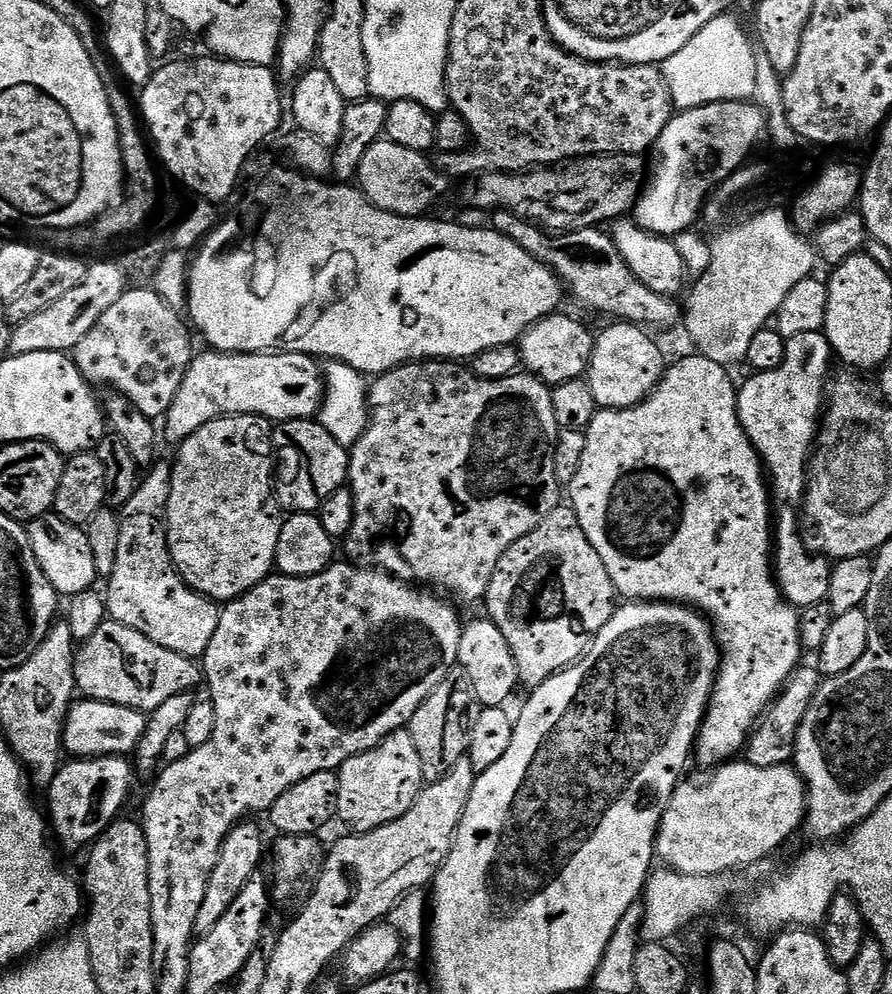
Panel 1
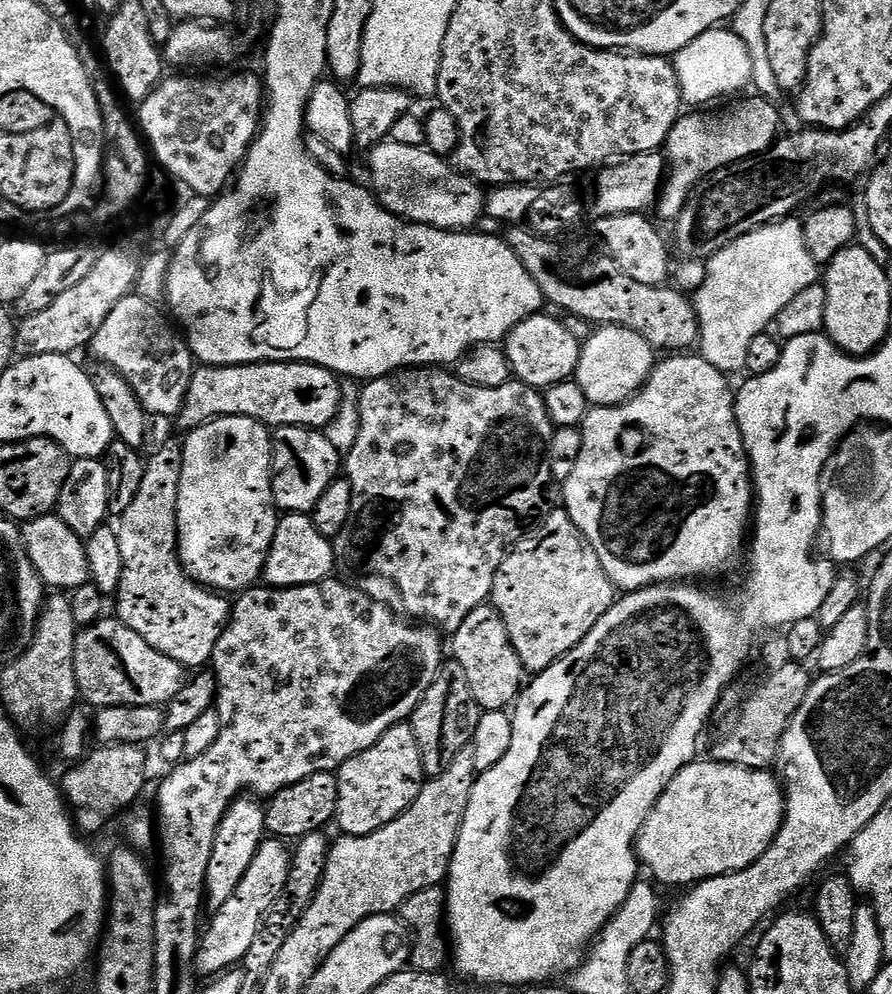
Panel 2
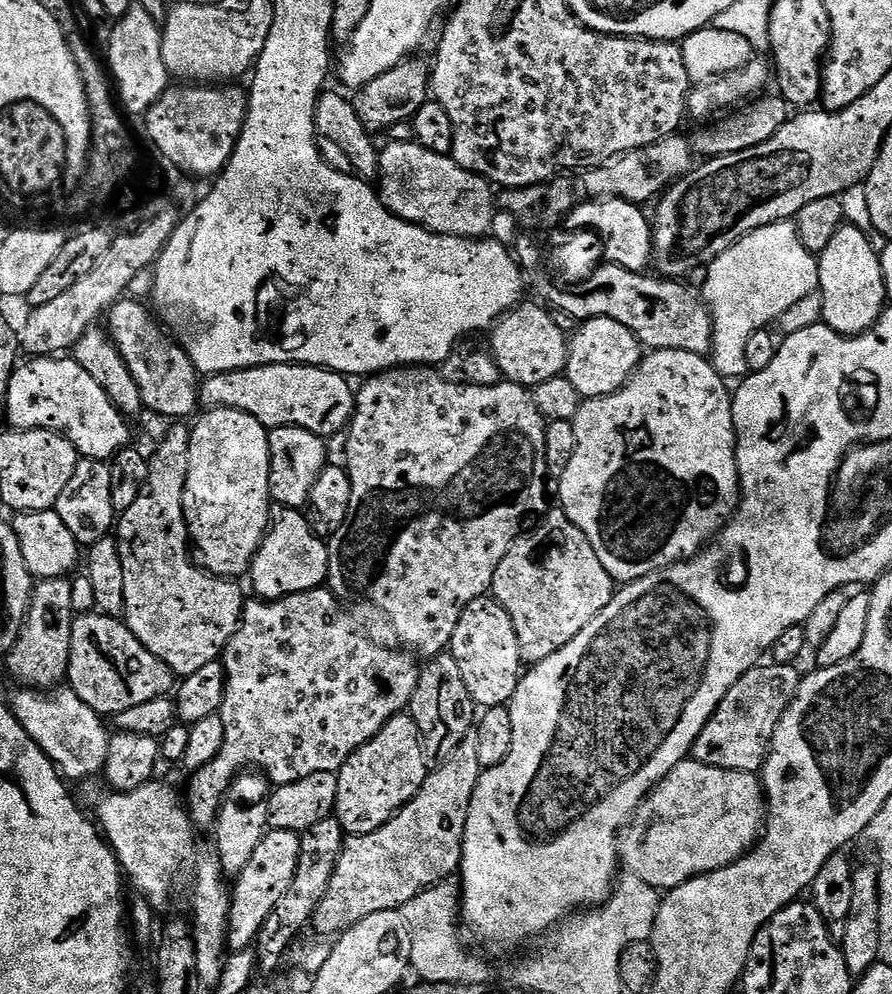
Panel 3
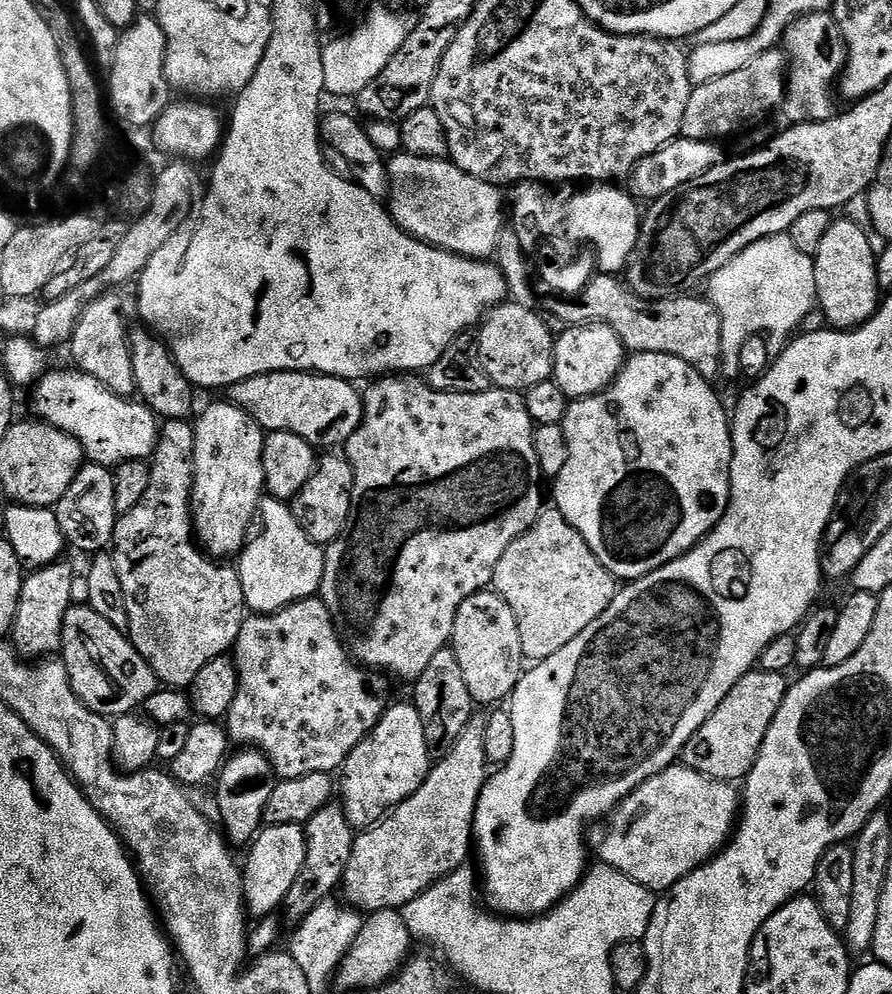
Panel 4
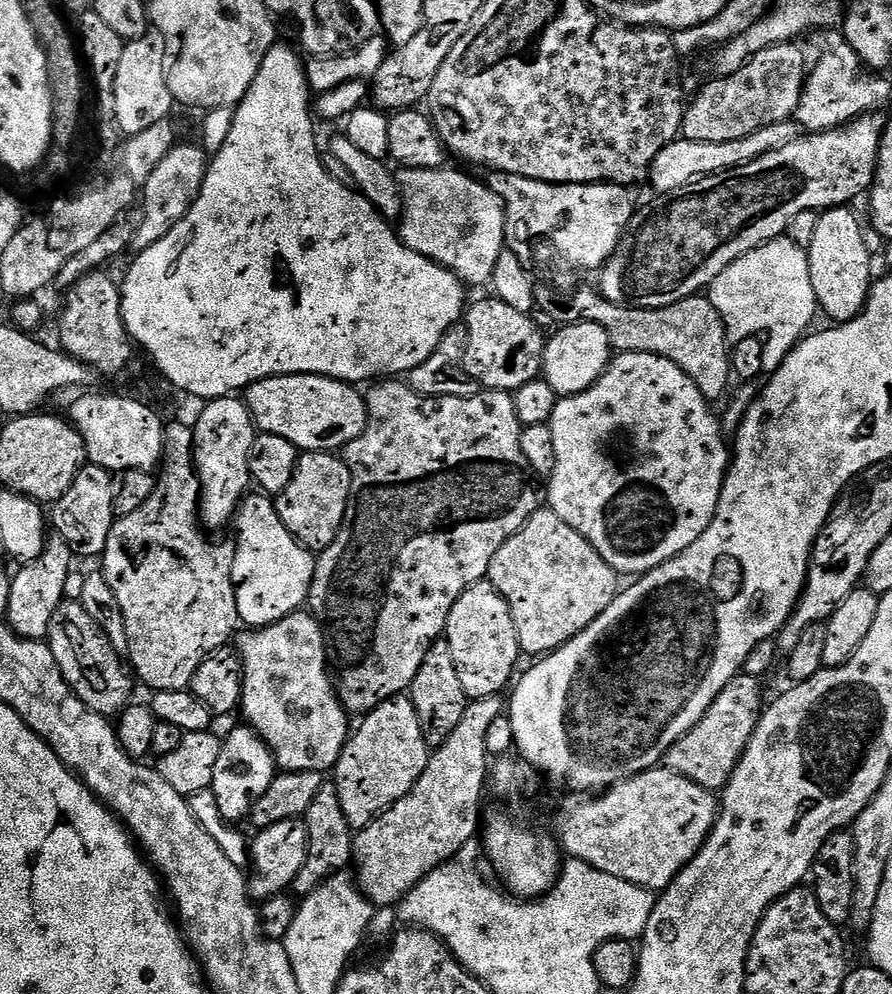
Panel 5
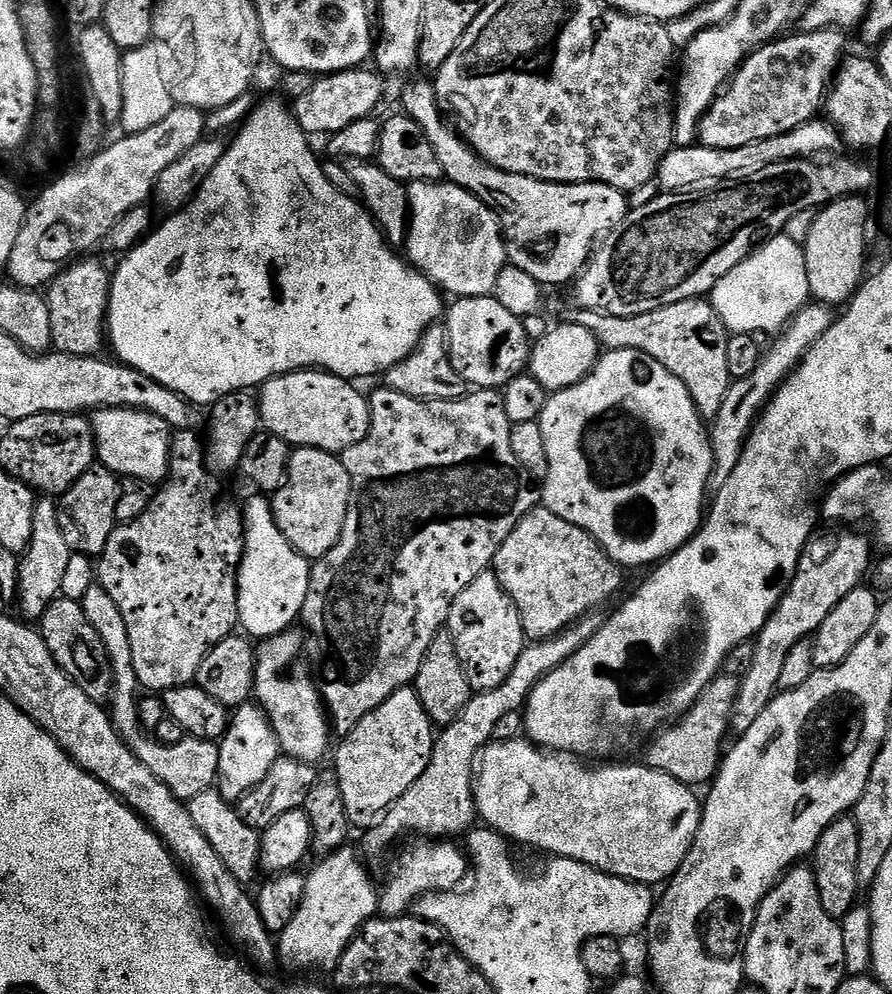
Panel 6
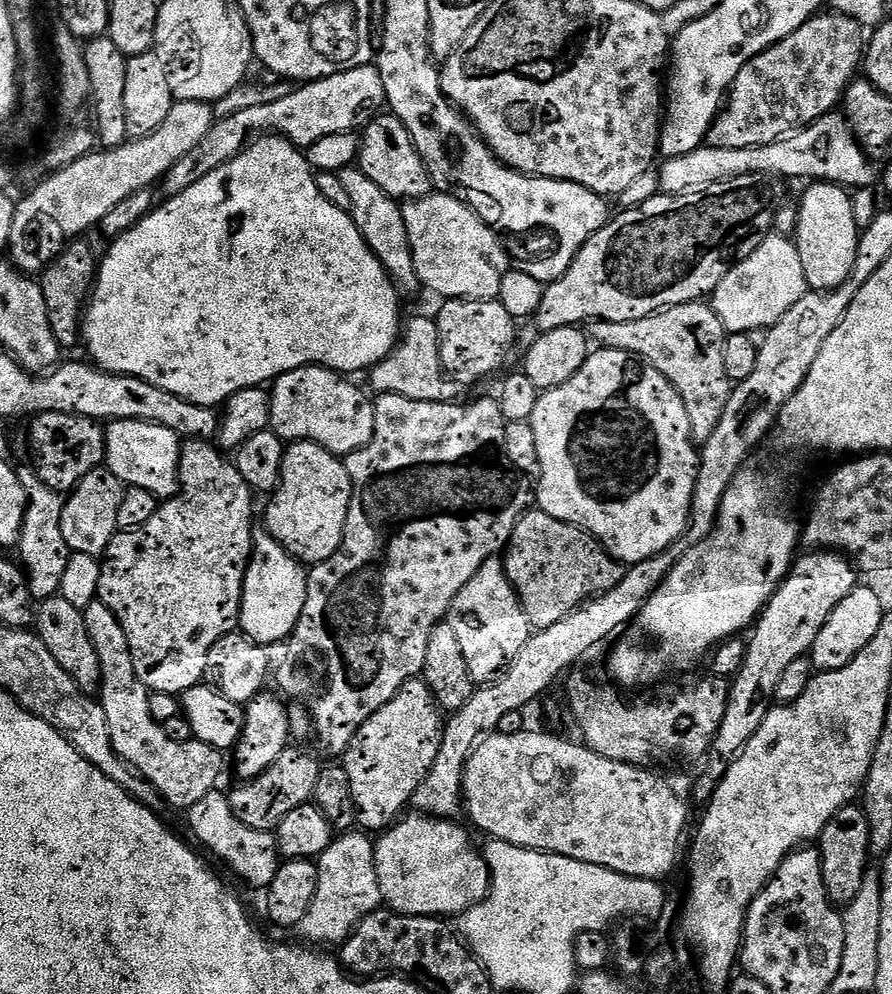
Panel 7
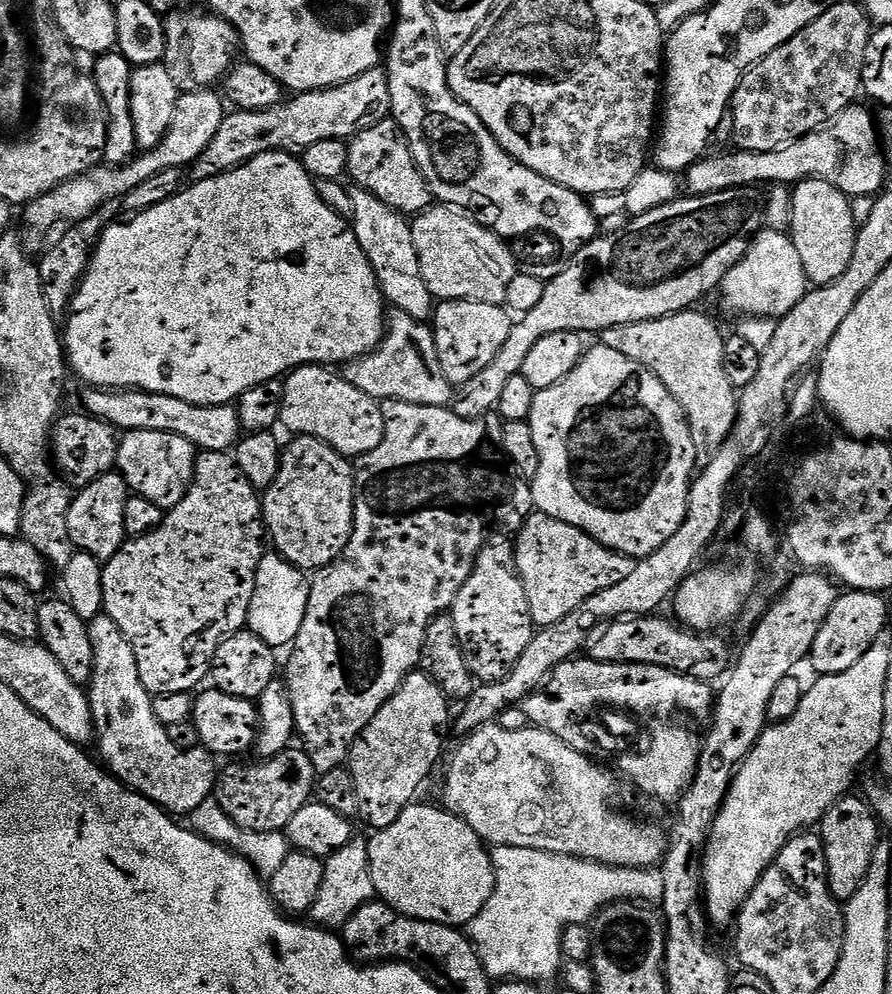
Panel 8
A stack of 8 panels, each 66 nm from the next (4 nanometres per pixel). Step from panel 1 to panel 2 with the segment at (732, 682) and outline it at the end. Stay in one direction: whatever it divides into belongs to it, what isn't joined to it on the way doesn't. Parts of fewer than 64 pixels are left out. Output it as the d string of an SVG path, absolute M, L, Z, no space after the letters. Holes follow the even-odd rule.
M672 354L672 355L669 355L669 356L672 356L672 357L670 357L670 358L669 358L669 360L664 360L664 359L661 359L661 360L660 360L660 361L659 361L659 363L657 363L657 365L656 365L656 367L655 367L655 368L653 368L653 370L652 370L652 373L651 373L651 374L650 374L650 378L649 378L649 379L648 379L648 380L647 380L647 382L645 382L645 383L644 383L644 386L643 386L643 388L641 388L641 389L640 389L640 391L639 391L639 392L637 392L637 393L636 393L636 395L634 395L634 396L631 396L631 398L629 398L629 400L628 400L628 401L627 401L627 402L626 402L626 403L624 403L624 404L619 404L619 405L618 405L618 406L610 406L610 407L609 407L609 408L597 408L597 407L593 407L593 408L592 408L592 409L591 409L591 410L589 410L589 411L588 411L588 413L587 413L587 414L586 414L586 418L585 418L585 419L584 419L584 423L583 423L583 425L582 425L582 427L581 427L581 428L580 428L580 437L581 437L581 438L582 438L582 450L581 450L581 451L580 451L580 453L579 453L579 454L578 454L578 462L574 462L574 470L570 470L570 478L569 478L569 479L568 479L568 480L565 480L565 481L563 481L563 484L562 484L562 488L564 488L564 504L562 504L562 508L563 508L563 511L565 511L565 512L567 512L567 513L568 513L568 516L569 516L569 517L570 517L570 519L571 519L571 520L572 520L572 521L573 521L573 522L574 522L574 526L578 526L578 530L579 530L579 531L580 531L580 533L582 533L582 534L583 534L583 536L584 536L584 537L586 537L586 538L587 538L587 539L588 539L588 541L589 541L589 542L590 542L590 546L591 546L591 547L592 547L592 549L593 549L593 550L594 550L594 554L598 554L598 562L602 562L602 570L606 570L606 574L607 574L607 575L608 575L608 576L609 576L609 577L610 577L610 578L611 578L611 579L612 579L612 583L613 583L613 584L615 584L615 585L616 585L616 587L617 587L617 589L620 589L620 590L635 590L635 589L637 589L637 588L649 588L649 586L650 586L650 585L651 585L651 584L666 584L666 583L669 583L669 582L684 582L684 581L687 581L687 580L688 580L688 579L689 579L689 578L696 578L696 577L692 577L692 576L708 576L708 575L710 575L710 574L711 574L711 572L716 572L716 571L718 571L718 570L719 570L719 568L724 568L724 567L726 567L726 566L727 566L727 564L728 564L728 563L730 563L730 562L731 562L731 560L732 560L732 559L734 559L734 558L735 558L735 556L736 556L736 555L738 555L738 554L739 554L739 552L740 552L740 547L742 547L742 546L743 546L743 544L744 544L744 547L745 547L745 544L746 544L746 537L747 537L747 536L748 536L748 535L749 535L749 532L750 532L750 521L751 521L751 520L752 520L752 519L753 519L753 516L754 516L754 489L753 489L753 486L752 486L752 474L751 474L751 471L750 471L750 469L749 469L749 467L748 467L748 458L747 458L747 456L745 456L745 455L744 455L744 443L743 443L743 442L742 442L742 438L741 438L741 437L740 437L740 431L739 431L739 430L738 430L738 422L737 422L737 421L736 421L736 402L735 402L735 399L734 399L734 388L731 388L731 386L730 386L730 385L728 385L728 380L729 380L729 377L728 377L728 376L727 376L727 375L725 375L725 373L723 373L723 372L720 372L720 371L718 371L718 370L717 370L717 369L716 369L716 368L715 368L715 367L714 367L714 366L710 366L710 362L706 362L706 361L705 361L705 360L704 360L704 357L703 357L703 356L701 356L701 355L699 355L699 354L693 354L693 356L688 356L688 355L692 355L692 354Z

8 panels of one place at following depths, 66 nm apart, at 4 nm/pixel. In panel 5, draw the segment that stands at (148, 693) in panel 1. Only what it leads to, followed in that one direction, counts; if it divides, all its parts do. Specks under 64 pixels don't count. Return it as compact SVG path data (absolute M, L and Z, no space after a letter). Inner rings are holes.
M65 602L58 606L54 622L50 622L48 627L46 643L52 649L66 682L86 707L109 718L129 707L133 699L133 673L110 638L101 630L99 622L79 602Z

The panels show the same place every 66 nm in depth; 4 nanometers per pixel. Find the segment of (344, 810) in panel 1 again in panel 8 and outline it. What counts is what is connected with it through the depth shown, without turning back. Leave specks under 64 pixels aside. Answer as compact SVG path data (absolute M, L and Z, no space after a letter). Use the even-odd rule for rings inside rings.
M417 670L398 686L398 690L370 718L366 730L352 743L352 749L348 752L346 767L354 780L354 794L356 795L356 810L359 819L364 819L369 824L369 829L379 830L390 826L395 822L398 814L406 810L406 806L417 799L416 791L424 784L424 779L436 768L436 763L445 755L444 732L450 728L450 716L448 720L448 707L450 701L444 695L444 691L430 679L427 672Z

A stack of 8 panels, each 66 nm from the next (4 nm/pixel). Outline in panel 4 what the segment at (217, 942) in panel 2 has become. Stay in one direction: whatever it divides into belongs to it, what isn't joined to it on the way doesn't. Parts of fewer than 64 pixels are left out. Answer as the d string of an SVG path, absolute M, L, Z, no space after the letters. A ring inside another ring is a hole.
M269 824L261 827L255 840L247 845L248 857L242 860L244 873L244 907L247 915L252 918L271 916L283 905L286 893L298 878L302 866L306 862L306 842L303 827L299 824Z

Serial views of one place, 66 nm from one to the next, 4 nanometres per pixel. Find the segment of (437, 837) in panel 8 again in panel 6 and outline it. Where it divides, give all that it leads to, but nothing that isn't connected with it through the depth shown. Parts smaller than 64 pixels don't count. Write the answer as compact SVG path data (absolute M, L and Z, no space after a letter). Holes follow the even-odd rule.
M420 838L409 844L412 845L408 852L402 853L392 868L392 881L379 893L379 911L385 916L405 915L421 896L429 892L451 892L459 889L469 875L470 861L461 849L459 852L452 845L455 843Z

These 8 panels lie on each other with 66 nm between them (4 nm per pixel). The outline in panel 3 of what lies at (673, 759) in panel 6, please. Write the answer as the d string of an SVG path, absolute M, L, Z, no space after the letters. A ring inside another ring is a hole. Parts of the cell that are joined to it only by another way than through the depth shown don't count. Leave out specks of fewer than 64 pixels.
M771 662L765 664L765 668L751 669L749 667L742 674L742 678L738 678L738 682L730 686L726 698L722 698L722 702L714 710L706 726L702 726L702 734L698 734L691 750L691 759L715 768L735 772L759 773L763 769L764 760L768 756L768 747L772 745L774 738L774 730L778 730L778 722L782 722L786 710L794 702L802 679L802 672L799 672L796 664L773 664Z

